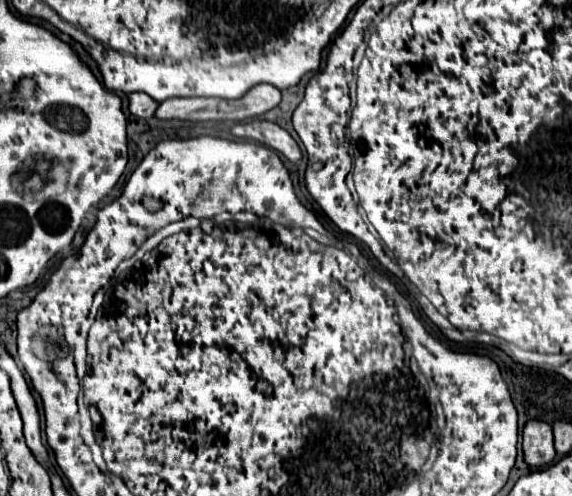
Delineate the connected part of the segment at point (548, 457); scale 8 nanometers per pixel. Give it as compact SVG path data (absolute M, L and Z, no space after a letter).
M530 420L522 430L522 450L528 466L532 468L548 466L556 456L552 442L552 428L546 422Z

